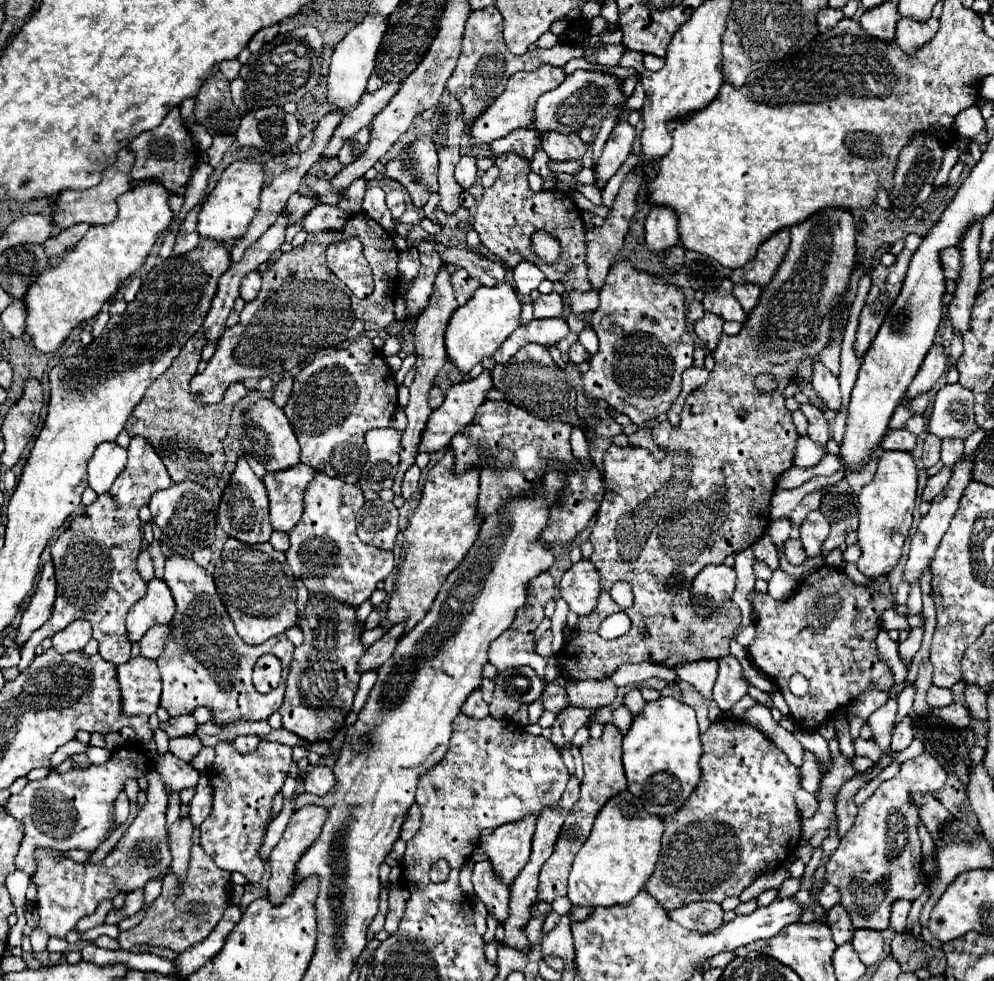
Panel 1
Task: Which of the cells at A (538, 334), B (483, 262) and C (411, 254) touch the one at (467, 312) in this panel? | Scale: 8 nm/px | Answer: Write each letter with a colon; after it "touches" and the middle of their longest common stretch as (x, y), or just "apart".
A: touches (504, 341)
B: touches (492, 285)
C: apart

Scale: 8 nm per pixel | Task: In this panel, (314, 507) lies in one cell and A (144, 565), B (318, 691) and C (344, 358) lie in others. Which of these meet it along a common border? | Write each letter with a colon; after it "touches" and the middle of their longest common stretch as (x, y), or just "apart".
A: apart
B: touches (340, 601)
C: touches (336, 477)

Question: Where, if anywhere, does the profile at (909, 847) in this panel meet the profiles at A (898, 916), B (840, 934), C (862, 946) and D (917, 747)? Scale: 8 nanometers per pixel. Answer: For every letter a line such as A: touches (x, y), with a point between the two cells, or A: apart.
A: touches (892, 907)
B: touches (849, 915)
C: touches (869, 929)
D: touches (913, 757)

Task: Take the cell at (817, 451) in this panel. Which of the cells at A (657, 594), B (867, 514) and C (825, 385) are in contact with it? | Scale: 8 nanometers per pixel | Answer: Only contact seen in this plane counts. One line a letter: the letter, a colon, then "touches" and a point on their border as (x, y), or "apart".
A: touches (794, 450)
B: apart
C: apart

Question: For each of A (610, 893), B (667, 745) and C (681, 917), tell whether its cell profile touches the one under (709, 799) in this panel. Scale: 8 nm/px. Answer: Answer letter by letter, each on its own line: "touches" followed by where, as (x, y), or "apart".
A: touches (658, 853)
B: touches (699, 779)
C: touches (694, 902)

